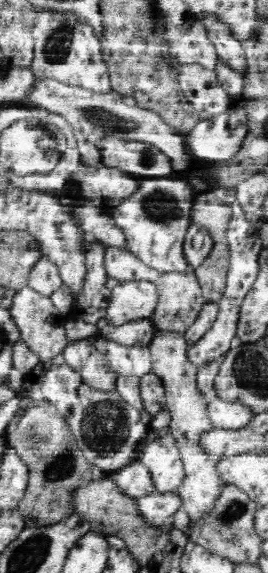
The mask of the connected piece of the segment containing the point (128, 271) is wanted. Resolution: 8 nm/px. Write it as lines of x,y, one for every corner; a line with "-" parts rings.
102,247
103,267
105,275
116,282
132,282
149,280
155,282
160,271
146,266
133,254
122,247

